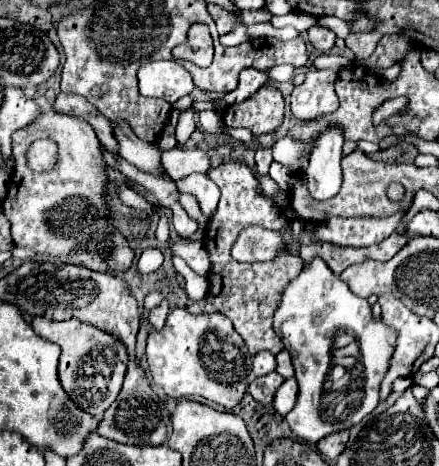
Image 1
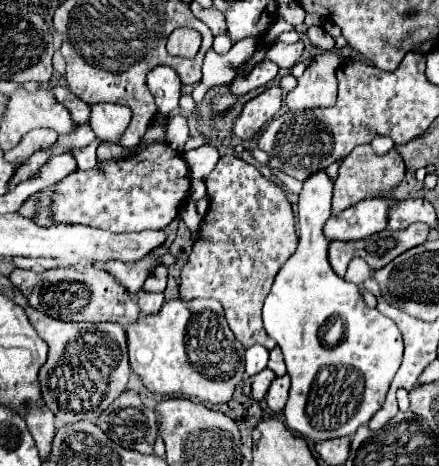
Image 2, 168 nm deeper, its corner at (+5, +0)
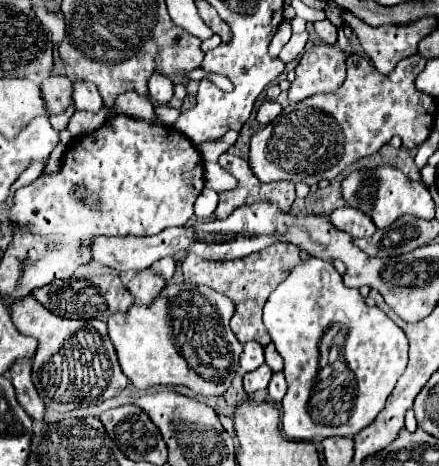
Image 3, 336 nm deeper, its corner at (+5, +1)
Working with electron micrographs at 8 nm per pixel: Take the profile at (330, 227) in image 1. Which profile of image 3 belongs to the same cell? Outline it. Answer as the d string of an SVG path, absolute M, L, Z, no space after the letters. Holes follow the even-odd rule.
M354 207L336 209L330 215L330 223L352 237L372 237L372 233L376 231L376 225L372 223L372 219L368 219L368 215L364 215L360 209L354 209Z

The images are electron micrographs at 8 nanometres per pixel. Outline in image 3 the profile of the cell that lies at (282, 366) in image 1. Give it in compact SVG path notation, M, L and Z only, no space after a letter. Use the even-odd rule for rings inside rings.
M272 343L266 347L266 363L272 371L282 371L282 367L284 367L282 357L280 357L280 353L276 351L276 347Z

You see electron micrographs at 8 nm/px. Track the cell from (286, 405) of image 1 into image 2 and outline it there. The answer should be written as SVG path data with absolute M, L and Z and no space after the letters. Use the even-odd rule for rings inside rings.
M288 374L280 376L280 378L274 378L270 388L268 388L268 394L266 394L266 404L272 412L282 412L286 400L288 400L288 388L290 388L290 380L288 380Z

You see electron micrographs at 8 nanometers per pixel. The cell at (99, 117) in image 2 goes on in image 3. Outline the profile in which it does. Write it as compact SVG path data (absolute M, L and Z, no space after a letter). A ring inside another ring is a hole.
M74 81L74 105L80 111L92 111L98 113L104 105L102 95L98 93L94 83L88 81Z

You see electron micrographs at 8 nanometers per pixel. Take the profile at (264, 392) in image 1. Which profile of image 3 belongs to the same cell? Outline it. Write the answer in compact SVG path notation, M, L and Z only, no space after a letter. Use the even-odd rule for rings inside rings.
M264 363L262 367L258 367L256 371L250 371L244 375L244 391L248 395L252 395L254 391L262 391L268 387L270 383L270 377L272 377L272 369Z

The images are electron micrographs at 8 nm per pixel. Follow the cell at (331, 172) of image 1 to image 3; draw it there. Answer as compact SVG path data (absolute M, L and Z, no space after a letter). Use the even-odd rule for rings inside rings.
M306 257L270 293L264 305L264 325L284 359L288 393L282 399L282 431L294 441L320 441L326 437L354 437L384 409L392 387L408 363L404 331L378 307L368 307L358 289L348 289L330 261Z

